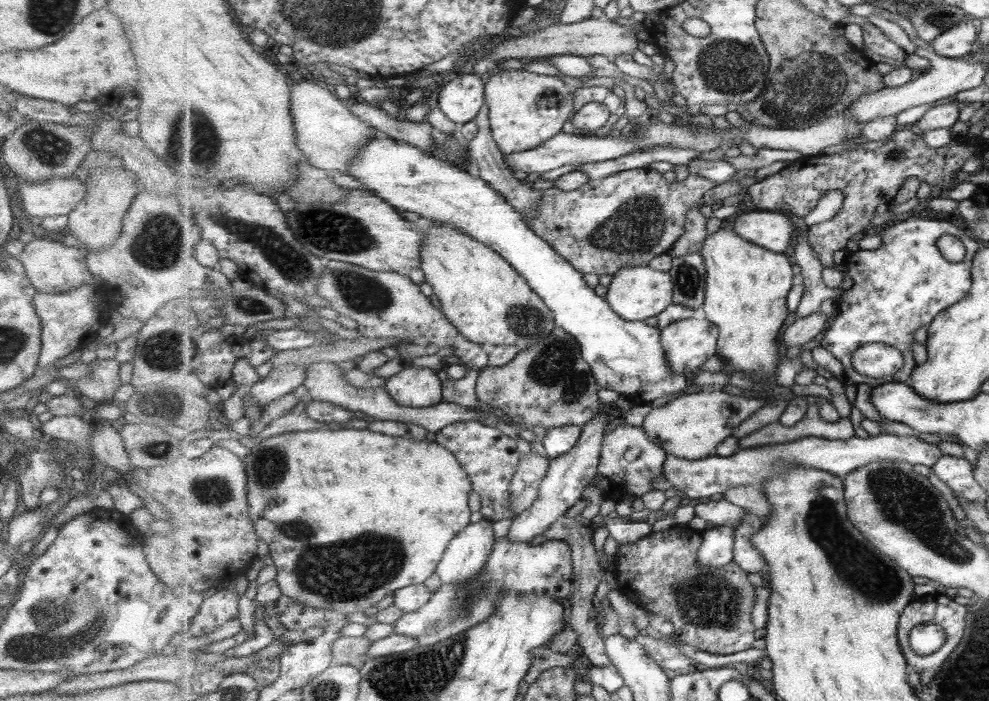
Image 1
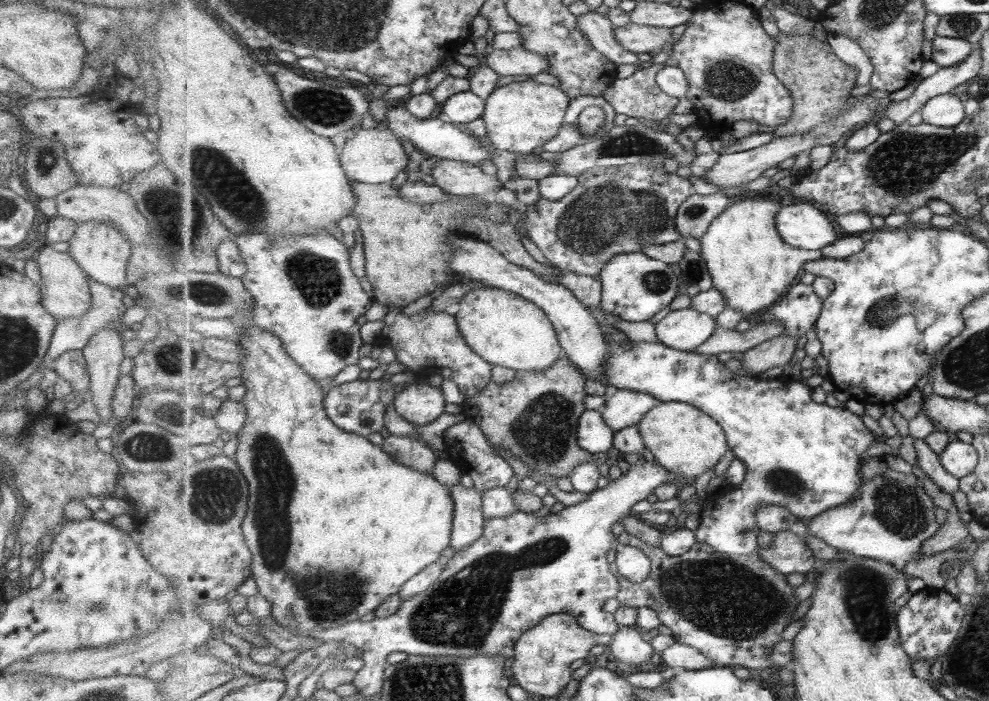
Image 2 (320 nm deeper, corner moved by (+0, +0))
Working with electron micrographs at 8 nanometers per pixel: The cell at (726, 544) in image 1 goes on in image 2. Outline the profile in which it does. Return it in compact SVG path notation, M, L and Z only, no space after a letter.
M608 334L607 338L611 340L611 353L607 357L603 380L611 390L635 390L655 396L661 402L687 403L701 409L719 422L726 433L730 450L746 467L744 481L738 490L707 495L705 509L700 514L701 524L694 530L699 542L706 542L728 555L760 554L757 540L761 528L756 519L756 512L760 508L772 504L784 506L798 518L812 520L816 515L853 501L863 483L867 482L862 475L865 450L869 450L871 444L880 442L879 437L865 428L865 422L855 412L811 400L813 390L803 382L785 384L775 378L761 380L757 376L739 376L733 370L727 370L716 355L684 352L660 341L631 343L624 340L619 343Z

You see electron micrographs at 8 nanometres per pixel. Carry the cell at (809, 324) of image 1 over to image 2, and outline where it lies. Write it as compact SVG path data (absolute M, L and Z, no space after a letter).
M783 334L747 350L742 360L744 370L749 376L751 373L759 376L760 373L789 364L797 352L797 339L796 336Z

